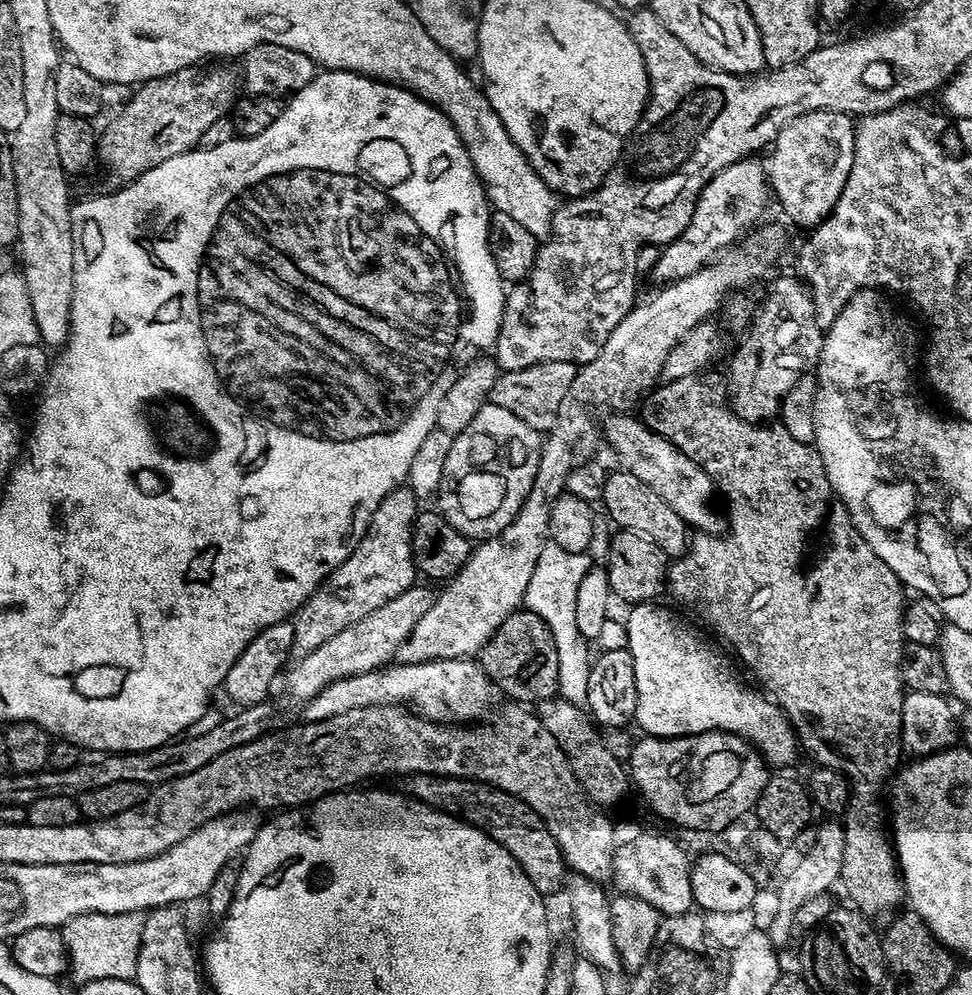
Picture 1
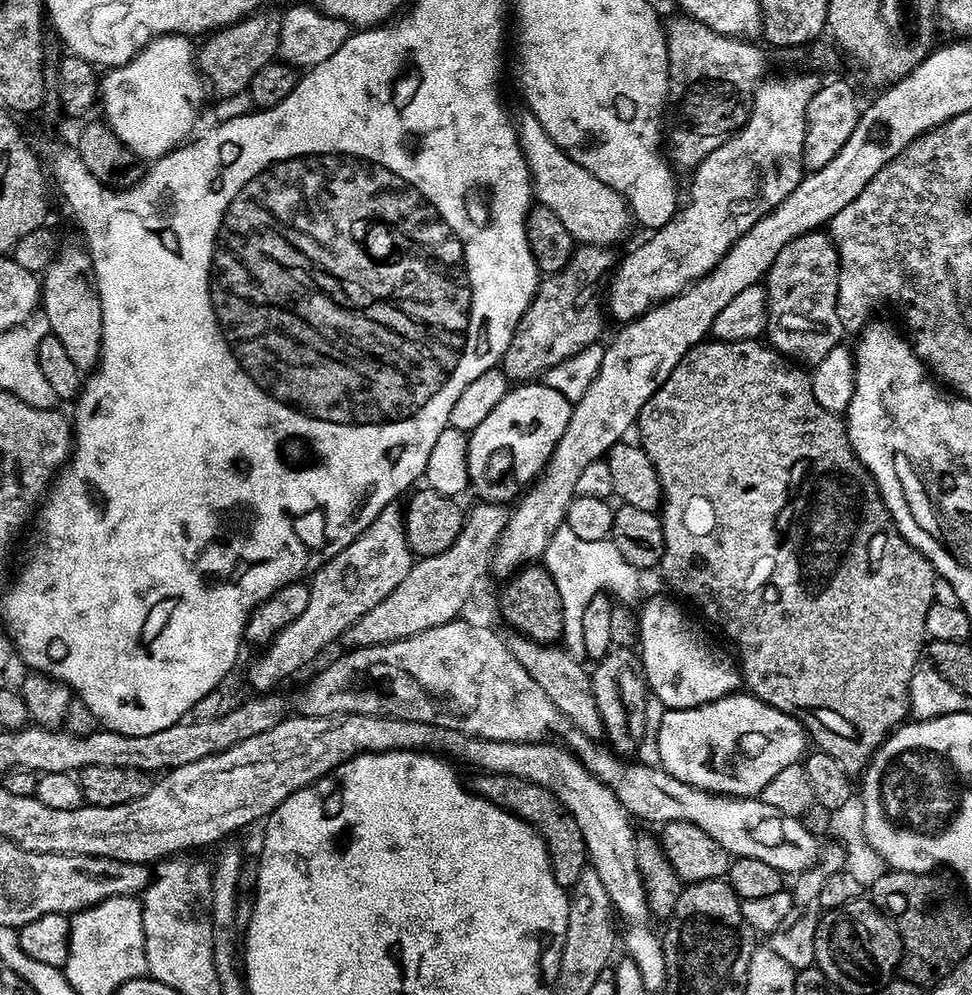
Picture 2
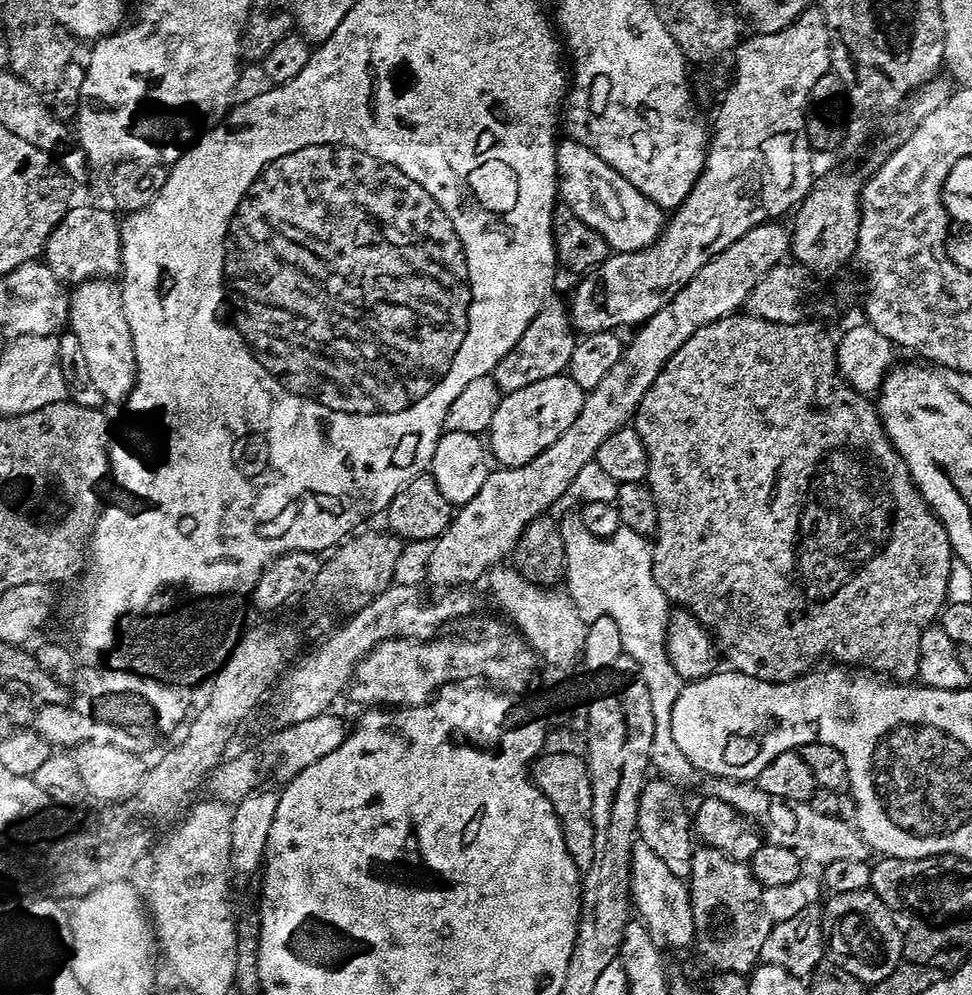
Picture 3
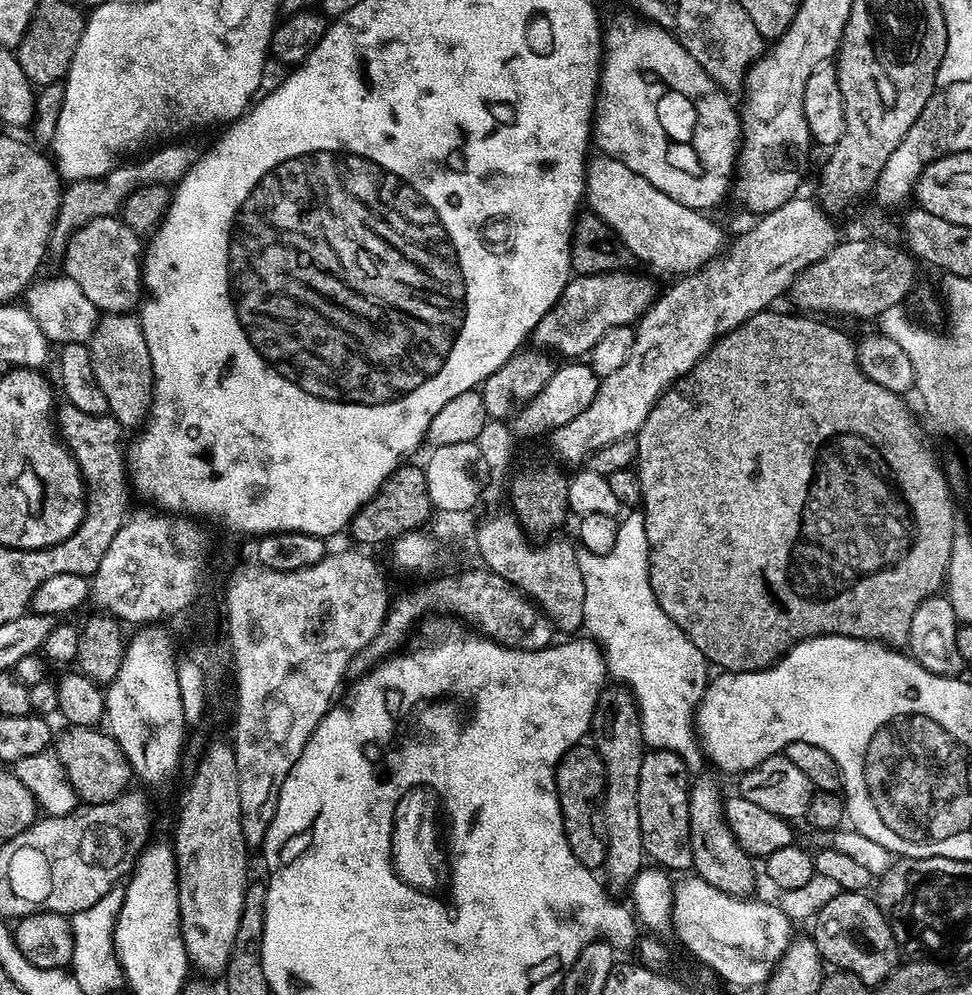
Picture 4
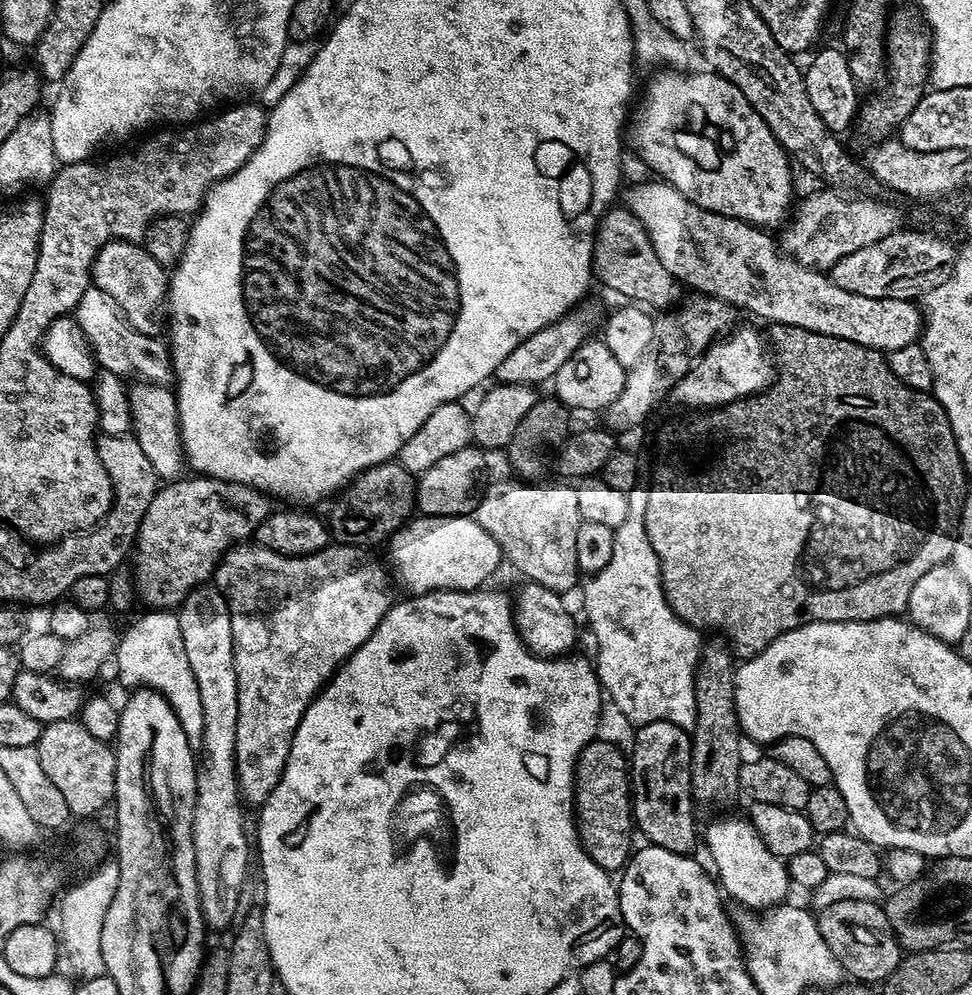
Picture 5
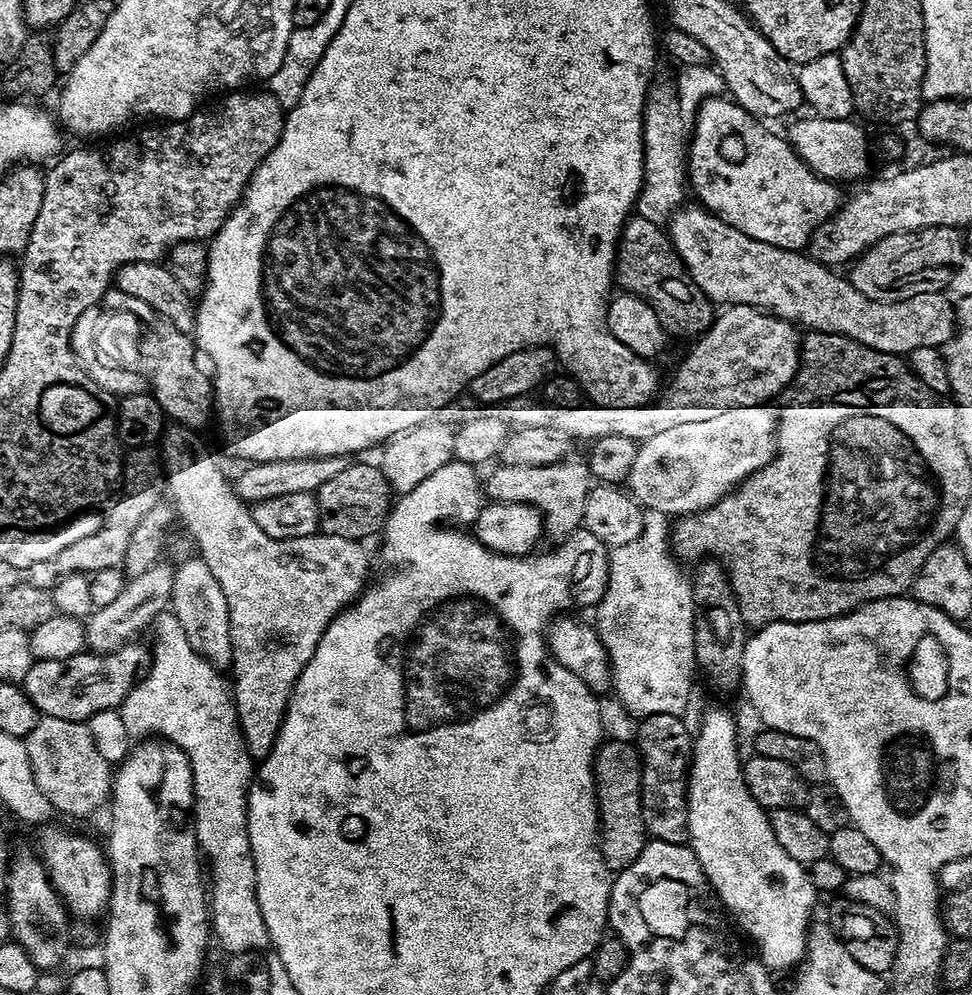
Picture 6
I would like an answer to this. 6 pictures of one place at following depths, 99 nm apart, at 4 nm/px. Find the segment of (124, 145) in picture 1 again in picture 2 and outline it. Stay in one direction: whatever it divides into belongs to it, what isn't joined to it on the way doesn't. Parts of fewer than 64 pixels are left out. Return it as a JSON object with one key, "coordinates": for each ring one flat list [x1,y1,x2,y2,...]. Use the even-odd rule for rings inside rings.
{"coordinates":[[261,10,243,17,238,23,228,25,227,28,219,29,214,32,203,46,197,49,197,69,208,77,209,87,217,93,217,97,226,97,236,95,240,92,247,91,254,75,262,66,271,63,279,53,280,47,280,21,278,16,270,14,271,12]]}

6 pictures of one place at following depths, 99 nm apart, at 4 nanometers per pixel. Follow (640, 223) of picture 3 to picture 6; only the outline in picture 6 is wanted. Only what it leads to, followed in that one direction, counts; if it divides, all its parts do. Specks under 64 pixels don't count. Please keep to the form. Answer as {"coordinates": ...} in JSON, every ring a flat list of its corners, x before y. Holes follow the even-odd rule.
{"coordinates":[[703,206,686,207,673,212,666,224,666,231,692,281,700,287,702,294,706,294,708,299,717,305,754,306,772,313,779,320,788,320,801,329,838,334,862,342,874,350,897,354,907,354,922,346,940,348,947,344,956,332,956,311,944,292,914,294,914,298,894,302,871,300,866,298,866,294,858,294,858,290,854,290,851,279,844,277,843,280,836,273,839,271,818,263,811,255,800,250,770,246,770,242,758,242,758,238,750,238,742,234,742,230,734,230,734,226,722,222]]}

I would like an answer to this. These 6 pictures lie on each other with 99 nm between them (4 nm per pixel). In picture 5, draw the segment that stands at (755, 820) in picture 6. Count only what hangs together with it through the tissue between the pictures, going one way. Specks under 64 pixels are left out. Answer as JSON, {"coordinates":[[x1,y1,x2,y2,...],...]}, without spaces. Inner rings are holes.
{"coordinates":[[724,816,714,821,705,832,703,829,702,840,708,843,708,856,716,867,719,887,744,904,740,906,748,910,767,910,789,899,788,865,768,849,766,842,762,842,751,820]]}

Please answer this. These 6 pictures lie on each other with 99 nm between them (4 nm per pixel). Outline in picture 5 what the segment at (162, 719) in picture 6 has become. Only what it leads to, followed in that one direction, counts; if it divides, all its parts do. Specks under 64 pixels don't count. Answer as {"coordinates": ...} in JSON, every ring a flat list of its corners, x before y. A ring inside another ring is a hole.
{"coordinates":[[148,610,145,611,145,616,140,616,132,625,129,626,126,632,119,637,119,644,116,647,114,655,114,665,120,671,120,680,128,687,128,690,136,690,143,686,145,689,158,692,166,698,166,702,170,704,174,710,174,714,178,716,178,722,182,722,182,730,186,730,189,740,199,742,204,736,204,719,202,718,202,697,198,694,198,682,194,682,194,670,190,670,190,661,186,659,186,646,182,646,182,626,180,625,180,617,172,610]]}

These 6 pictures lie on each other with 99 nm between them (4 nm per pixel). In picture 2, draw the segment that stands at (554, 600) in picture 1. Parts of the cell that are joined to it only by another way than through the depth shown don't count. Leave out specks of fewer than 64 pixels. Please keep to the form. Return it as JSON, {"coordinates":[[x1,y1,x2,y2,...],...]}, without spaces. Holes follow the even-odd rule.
{"coordinates":[[563,524,556,529,542,557,543,567,546,568,556,584,559,600,563,610,563,634,561,639,572,632,572,640,584,640,584,623,582,616,586,614,586,606,599,594,620,600,632,600,640,588,641,569,630,566,622,554,614,546,612,540,598,542,583,541,575,537,574,530]]}

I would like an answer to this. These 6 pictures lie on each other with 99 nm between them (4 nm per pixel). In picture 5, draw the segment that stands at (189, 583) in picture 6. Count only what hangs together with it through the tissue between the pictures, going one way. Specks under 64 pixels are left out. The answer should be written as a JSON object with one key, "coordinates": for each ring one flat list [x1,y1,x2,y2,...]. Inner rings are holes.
{"coordinates":[[201,586,199,588,195,588,193,592,189,593,187,597,178,607,178,615,180,617,180,625,182,626,182,646,186,646,186,659,190,661,190,670,194,670,194,682,198,682,198,694,202,697,202,718,204,719,204,736,199,740,199,747,204,747,204,756,202,752,202,759,198,764,198,771,196,774,196,805,194,806,194,822,192,823,192,838,194,842,194,862,196,863,196,881,198,882,198,894,200,895,200,909,202,910,202,914,204,915,204,923,207,925,209,929,212,928,224,928,228,923,231,922,232,919,235,921,238,916,238,912,236,914,236,906,240,902,240,890,244,886,244,878,248,874,248,848,250,852,250,838,244,834,244,814,240,810,240,804,242,805,242,797,240,794,239,787,236,782,236,727,238,726,238,678,234,674,234,646,232,645,232,631,230,630,230,610,228,609,228,603,226,602,226,598,220,593,220,589,215,586]]}

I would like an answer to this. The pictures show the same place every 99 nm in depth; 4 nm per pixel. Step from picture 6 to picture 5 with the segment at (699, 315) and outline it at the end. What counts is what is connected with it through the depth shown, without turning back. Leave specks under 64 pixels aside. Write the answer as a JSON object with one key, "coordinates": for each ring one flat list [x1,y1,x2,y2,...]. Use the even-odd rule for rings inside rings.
{"coordinates":[[626,206,609,208,596,226,592,251,592,275,599,283,601,280,610,291,625,296,628,299,625,301,635,302,649,309,668,310,681,299,680,281,674,278,674,274,670,274,670,270,666,270,666,266,662,266,658,254,654,254,654,246,646,230]]}

